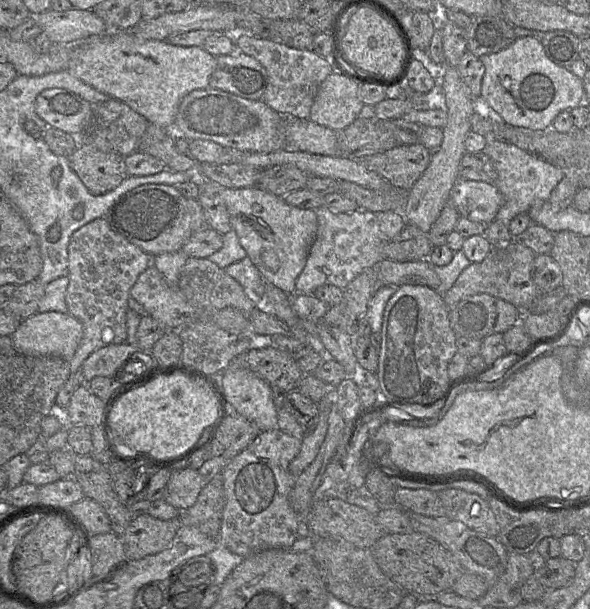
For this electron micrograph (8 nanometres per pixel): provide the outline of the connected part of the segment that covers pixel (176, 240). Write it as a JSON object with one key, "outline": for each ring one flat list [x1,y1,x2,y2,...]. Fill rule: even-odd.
{"outline":[[149,183,123,195,103,217,113,231,151,256,181,251,196,232,209,228,198,199,188,199,172,185]]}

